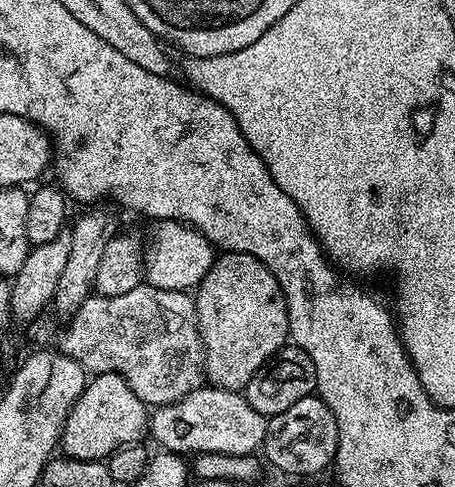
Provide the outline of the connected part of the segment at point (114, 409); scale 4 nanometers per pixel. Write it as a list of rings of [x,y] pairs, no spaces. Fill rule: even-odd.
[[[97,374],[85,385],[82,396],[72,405],[64,430],[60,434],[60,446],[70,458],[82,460],[106,460],[123,446],[139,443],[150,426],[150,410],[122,380],[120,374]]]

